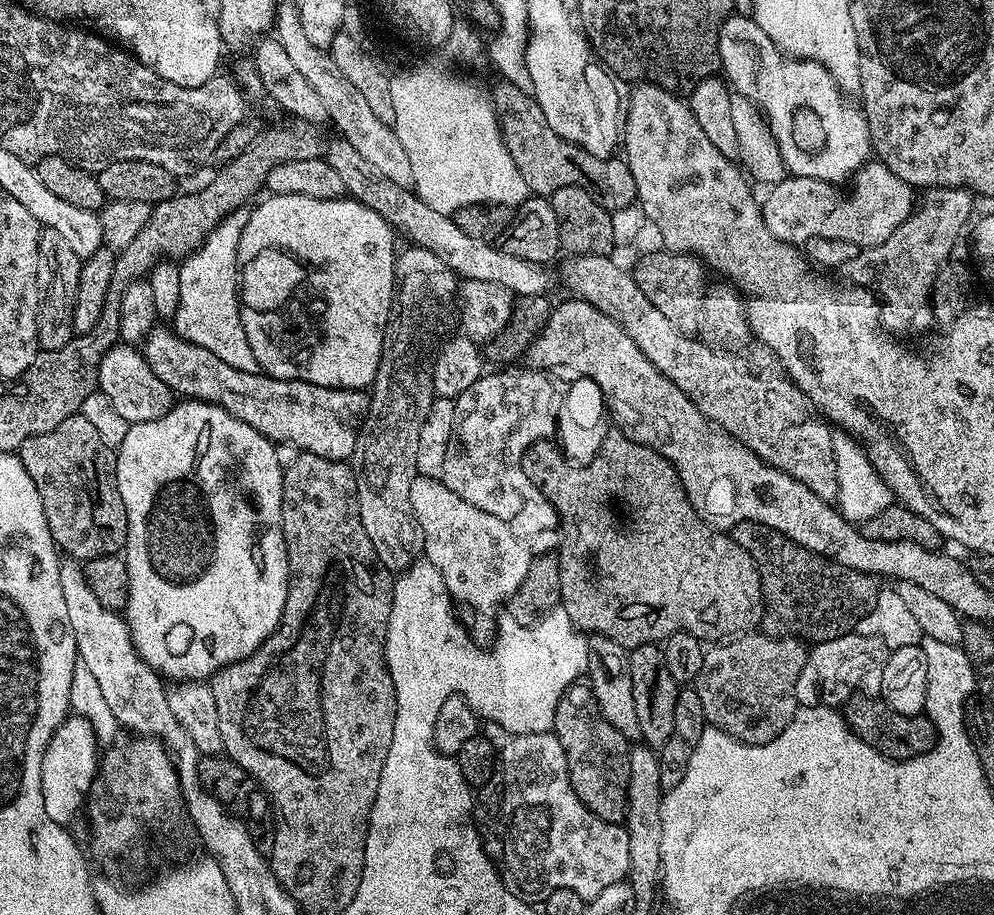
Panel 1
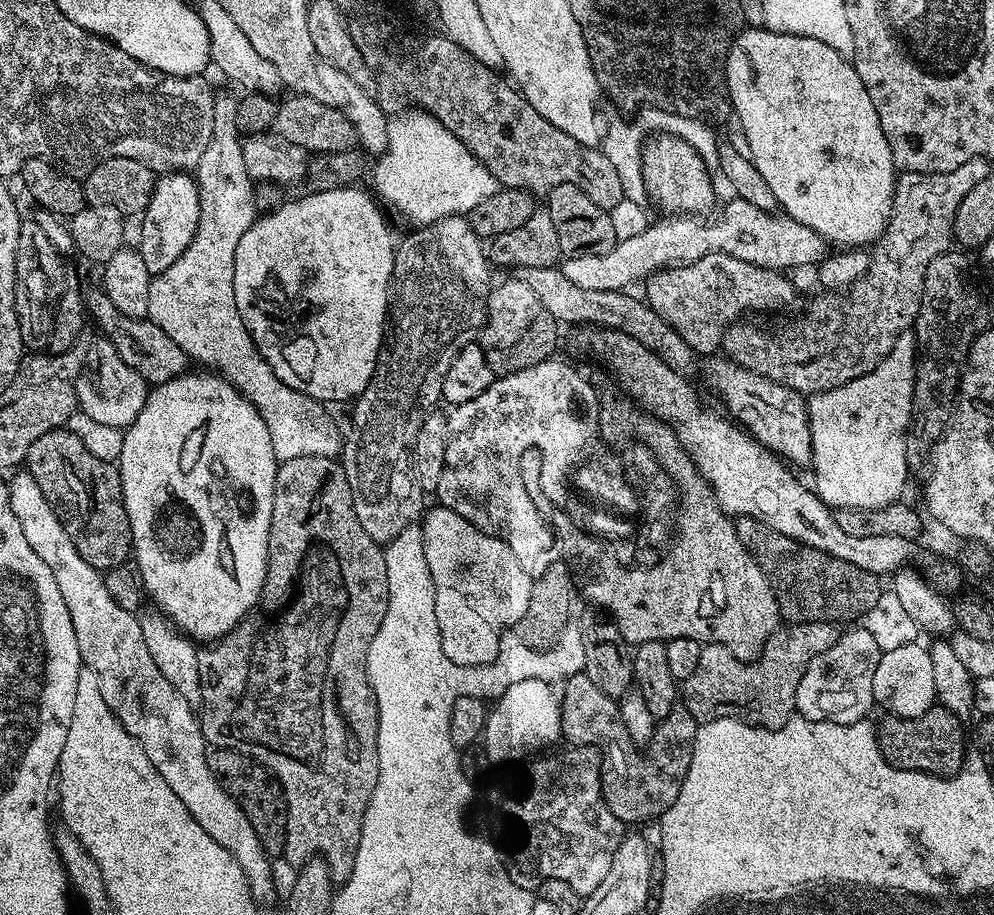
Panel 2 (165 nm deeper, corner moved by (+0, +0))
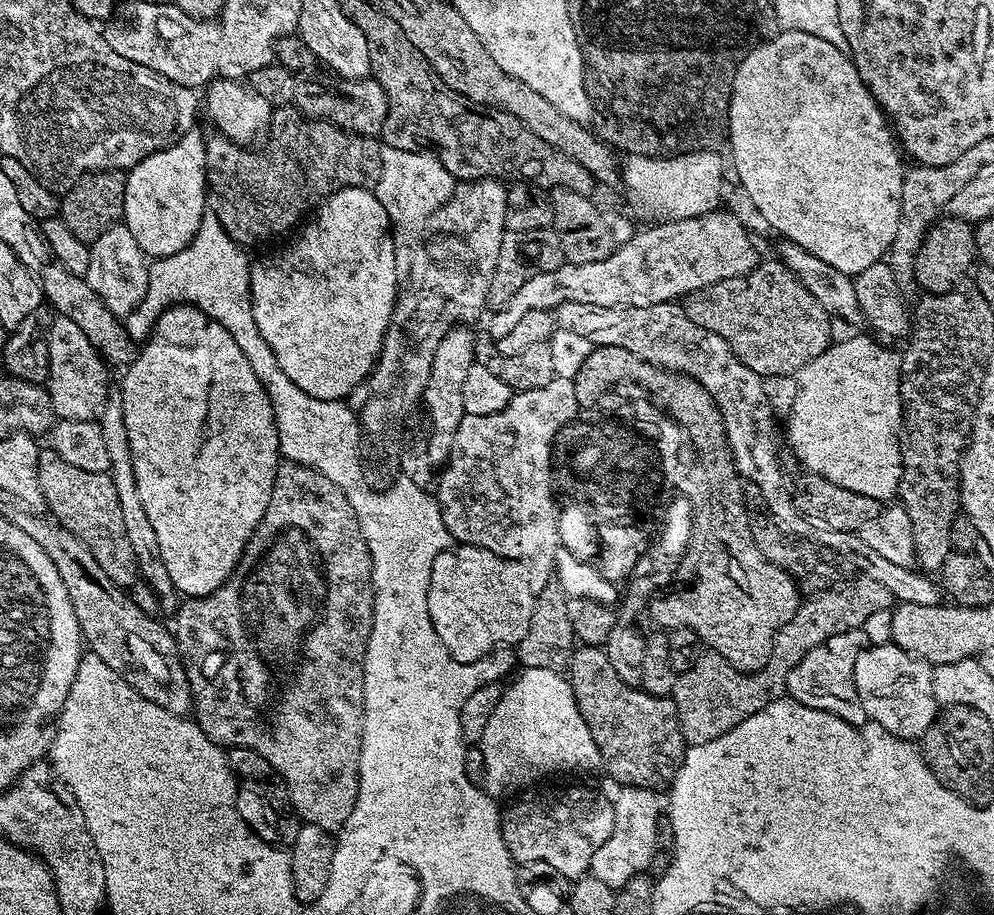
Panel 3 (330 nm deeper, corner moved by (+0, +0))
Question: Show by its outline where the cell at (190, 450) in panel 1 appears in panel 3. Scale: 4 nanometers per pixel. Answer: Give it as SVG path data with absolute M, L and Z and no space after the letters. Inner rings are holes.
M176 304L172 308L167 308L156 319L154 331L123 372L124 381L120 384L118 395L124 411L126 434L130 434L130 454L134 458L134 482L138 482L138 494L142 498L146 518L150 518L150 526L154 526L154 534L158 534L158 550L162 554L162 562L166 562L170 582L174 582L177 593L188 598L205 596L218 590L218 586L228 581L229 576L236 569L240 555L244 553L248 539L252 537L252 531L258 526L262 514L266 514L266 506L270 502L276 467L282 462L278 430L274 422L274 410L270 406L270 398L262 382L258 382L258 374L254 374L246 354L242 354L238 342L230 338L229 332L221 324L214 322L190 304Z

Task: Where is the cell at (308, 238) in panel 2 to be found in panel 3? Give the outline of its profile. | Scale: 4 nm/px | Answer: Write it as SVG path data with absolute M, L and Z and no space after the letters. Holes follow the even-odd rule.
M343 188L315 209L311 219L301 223L292 238L293 240L285 248L270 253L261 264L253 263L251 265L250 294L252 295L254 322L258 322L258 334L262 334L262 338L266 338L270 350L274 350L274 358L278 358L278 366L282 370L282 374L286 374L286 378L290 378L290 382L294 382L294 386L306 390L306 394L310 394L314 398L344 400L359 384L368 380L376 363L376 357L380 354L380 347L384 344L384 335L392 317L392 308L396 304L398 277L390 221L382 202L378 202L375 191L367 188Z

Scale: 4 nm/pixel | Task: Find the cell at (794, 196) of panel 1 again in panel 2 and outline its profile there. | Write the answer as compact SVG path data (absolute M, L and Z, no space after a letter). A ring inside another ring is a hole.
M732 198L732 201L717 214L716 220L709 224L703 224L700 218L692 214L668 214L663 217L665 220L649 223L648 228L642 234L634 238L616 243L610 254L586 254L585 256L569 256L559 265L560 273L574 284L582 286L582 290L610 290L618 292L631 289L631 284L647 281L649 276L664 268L676 268L680 264L698 262L706 254L725 252L734 258L742 258L742 262L750 262L754 266L769 268L775 272L784 272L788 268L808 268L823 264L829 255L829 241L818 235L810 226L802 226L802 222L791 220L783 214L773 214L764 210L758 210L750 202L739 198Z

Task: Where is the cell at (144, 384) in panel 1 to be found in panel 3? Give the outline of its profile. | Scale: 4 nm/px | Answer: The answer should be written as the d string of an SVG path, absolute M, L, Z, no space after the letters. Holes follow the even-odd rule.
M53 315L51 319L46 324L46 345L49 350L46 387L53 413L61 420L96 420L110 395L109 365L96 351L90 338L82 334L82 326L77 326L72 319L65 316Z

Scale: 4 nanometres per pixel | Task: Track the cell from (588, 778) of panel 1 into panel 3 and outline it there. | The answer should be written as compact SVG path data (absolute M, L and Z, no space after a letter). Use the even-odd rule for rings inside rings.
M600 646L577 647L566 669L566 679L572 687L582 722L586 722L598 746L603 771L608 771L617 780L617 785L660 790L663 784L664 787L671 785L676 779L676 771L684 761L686 745L678 726L678 710L671 696L651 696L643 687L622 682L622 678L618 678L617 661L611 660L604 651Z

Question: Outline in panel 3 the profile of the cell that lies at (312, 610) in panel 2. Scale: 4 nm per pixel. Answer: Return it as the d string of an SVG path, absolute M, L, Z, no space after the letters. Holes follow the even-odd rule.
M281 462L276 467L266 514L262 514L258 526L252 531L252 537L248 539L244 553L240 555L228 581L210 594L185 599L174 613L176 649L180 651L180 661L184 664L186 678L190 682L196 723L214 743L225 749L245 748L262 754L262 758L266 758L266 762L270 762L270 766L274 766L276 773L284 780L301 821L318 826L329 834L339 833L346 818L350 818L350 810L354 810L354 802L358 798L358 762L364 729L364 655L372 633L373 618L372 555L366 538L362 538L360 523L346 494L337 484L330 482L330 478L318 474L318 470L291 462Z

